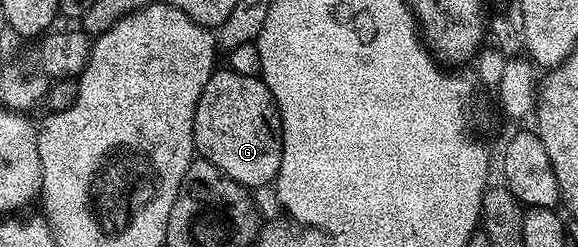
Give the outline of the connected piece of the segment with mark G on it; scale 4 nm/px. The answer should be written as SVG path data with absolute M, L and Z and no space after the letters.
M221 67L216 74L211 74L193 112L192 130L195 152L203 160L214 163L218 171L222 171L245 189L257 191L263 185L271 186L275 182L282 163L282 127L274 99L260 77L238 75L227 67Z

